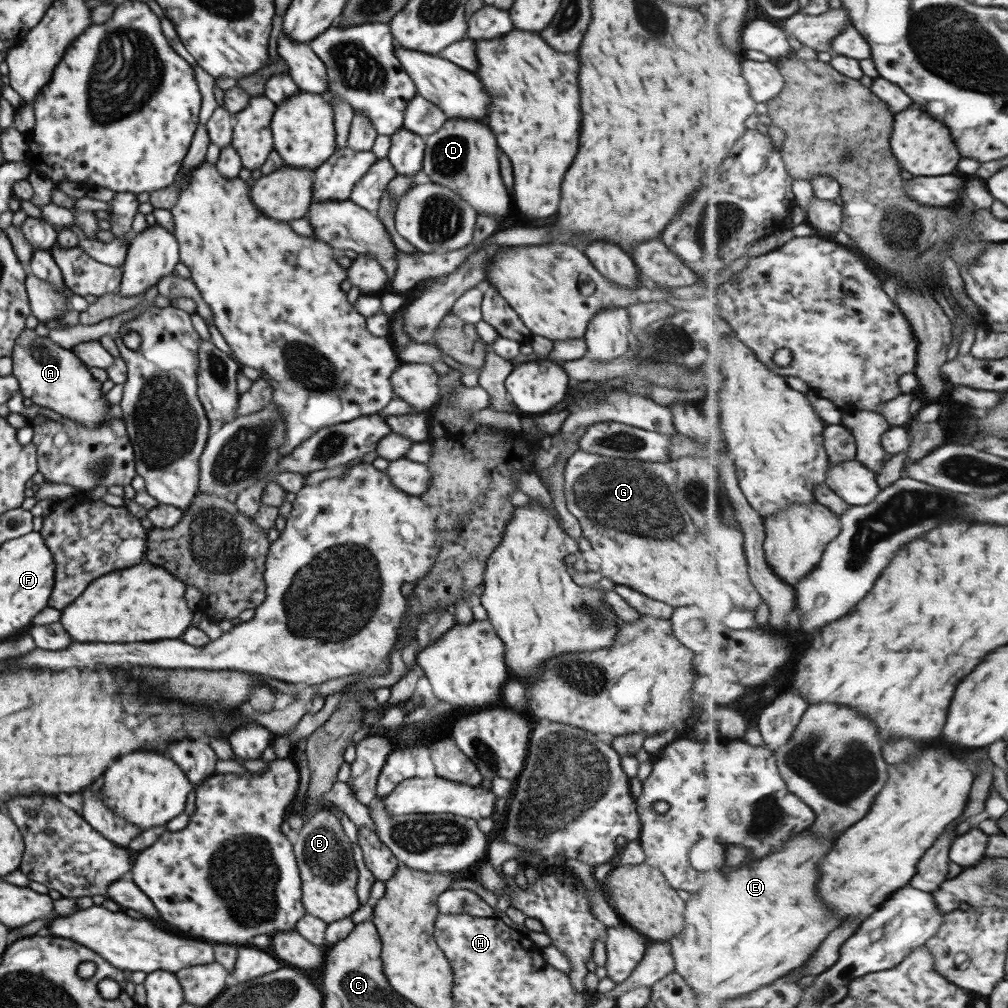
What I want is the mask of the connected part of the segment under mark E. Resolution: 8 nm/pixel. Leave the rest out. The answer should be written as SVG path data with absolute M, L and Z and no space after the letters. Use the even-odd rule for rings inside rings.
M808 830L804 836L796 836L788 842L784 852L776 852L762 862L754 862L750 866L738 868L736 854L736 870L726 872L726 890L702 890L696 898L704 902L686 902L686 922L682 932L669 938L665 943L674 956L675 971L680 974L697 996L708 1000L732 1000L740 996L751 995L752 992L770 986L776 980L783 979L790 972L804 966L820 946L828 938L828 934L839 927L840 920L834 918L830 908L818 896L818 880L822 874L818 872L820 862L832 850L832 838L816 838Z

